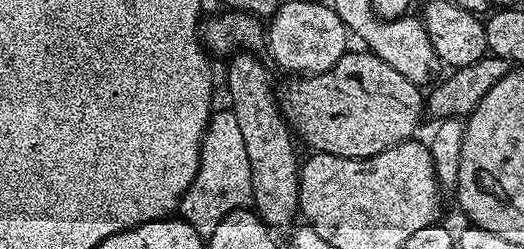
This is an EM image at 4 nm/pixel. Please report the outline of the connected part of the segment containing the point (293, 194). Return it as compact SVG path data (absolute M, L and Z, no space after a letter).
M247 50L232 55L227 61L227 92L231 95L229 111L237 118L237 126L245 142L245 154L249 156L253 211L272 230L290 229L296 223L295 216L297 220L300 215L301 160L295 157L296 141L287 121L283 119L276 93L275 96L271 93L266 66Z

